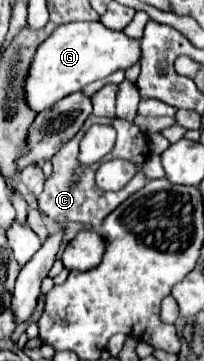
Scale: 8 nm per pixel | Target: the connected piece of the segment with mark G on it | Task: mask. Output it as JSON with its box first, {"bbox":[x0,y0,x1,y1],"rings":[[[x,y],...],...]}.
{"bbox":[26,21,140,113],"rings":[[[100,21],[66,23],[54,29],[54,33],[38,45],[30,73],[26,77],[26,103],[34,113],[50,109],[62,97],[80,91],[96,79],[106,79],[118,69],[128,69],[140,61],[140,41],[126,37],[122,31],[112,31]]]}

